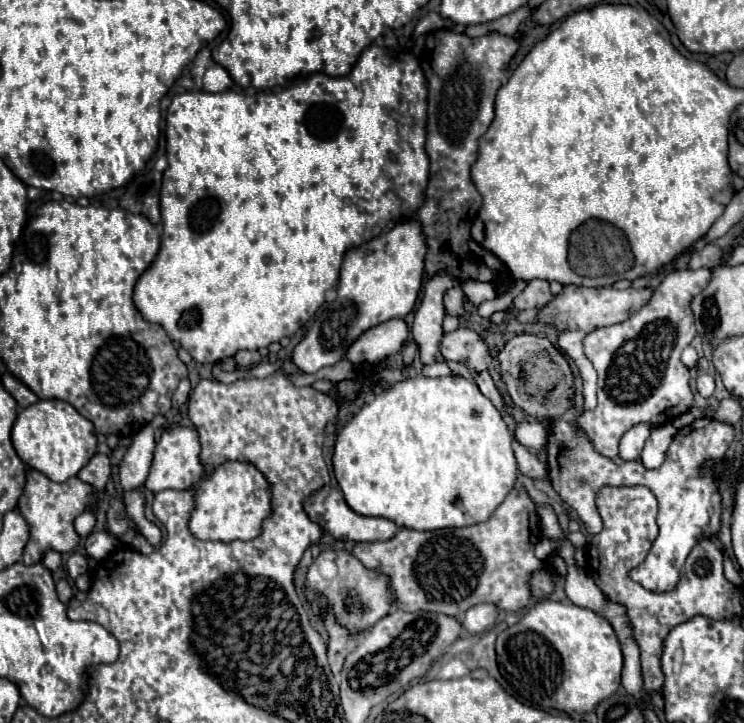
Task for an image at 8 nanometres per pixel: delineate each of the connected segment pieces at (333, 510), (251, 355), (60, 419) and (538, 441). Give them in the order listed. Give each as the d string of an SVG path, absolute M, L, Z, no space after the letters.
M323 486L321 490L313 492L305 504L303 504L307 516L319 524L325 532L329 532L333 538L337 540L351 540L351 542L377 542L377 540L387 540L387 538L393 538L397 534L397 526L387 520L387 518L371 518L371 516L361 516L361 514L355 514L347 502L343 500L343 494L339 492L339 488L333 488L333 486Z
M239 350L233 358L235 358L237 366L241 366L241 368L251 368L251 366L261 362L261 354L259 352L251 352L251 350Z
M39 400L35 406L21 410L13 424L11 440L19 458L53 482L65 482L67 478L77 476L97 448L93 424L63 400Z
M527 418L515 424L515 440L533 452L541 452L547 440L547 430L539 420Z

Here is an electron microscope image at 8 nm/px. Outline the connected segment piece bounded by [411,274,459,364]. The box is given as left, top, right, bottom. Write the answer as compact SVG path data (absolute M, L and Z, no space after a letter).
M435 274L435 278L429 278L425 284L425 296L421 300L421 306L415 312L411 334L419 344L421 360L425 364L435 362L435 352L443 336L443 328L441 328L445 318L443 294L451 286L459 286L455 278L451 278L451 274Z

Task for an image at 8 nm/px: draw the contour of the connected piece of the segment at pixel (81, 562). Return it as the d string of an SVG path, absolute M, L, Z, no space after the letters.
M71 554L71 558L67 560L67 572L71 578L77 578L79 574L87 572L87 560L81 554Z

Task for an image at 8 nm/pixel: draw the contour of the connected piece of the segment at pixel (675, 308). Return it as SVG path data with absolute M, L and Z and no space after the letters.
M699 268L699 270L673 270L669 272L663 282L653 290L653 296L649 298L647 306L643 306L639 312L631 314L629 320L599 328L591 332L585 338L585 356L593 362L597 370L597 408L595 410L585 410L577 416L573 422L575 428L583 430L587 438L593 442L595 450L607 458L617 456L617 446L621 436L631 428L641 422L649 426L661 426L667 424L681 414L689 412L695 406L693 392L689 386L689 368L683 366L681 362L681 352L685 346L691 344L695 338L695 318L691 314L691 298L695 294L701 294L707 282L711 280L711 270L713 268Z

